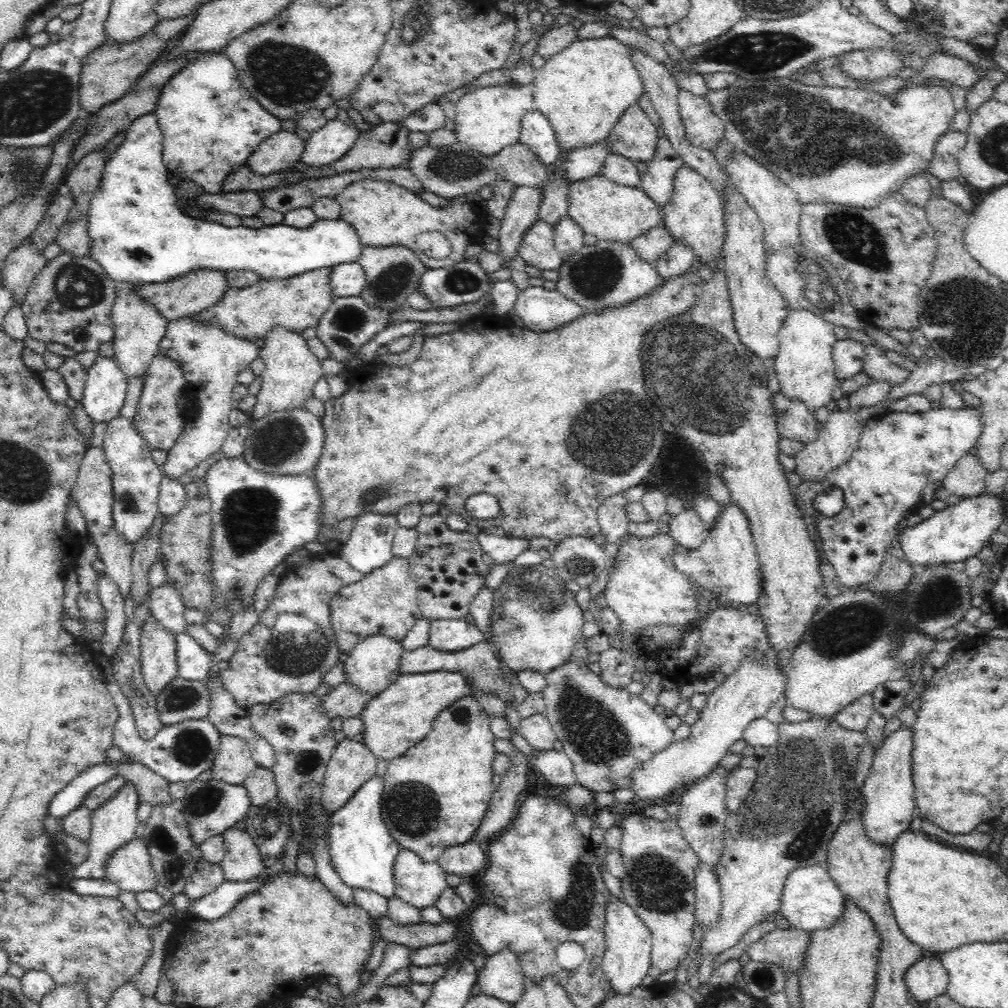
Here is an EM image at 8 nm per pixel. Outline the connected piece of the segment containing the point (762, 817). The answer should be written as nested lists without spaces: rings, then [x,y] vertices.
[[[825,717],[794,723],[785,721],[777,727],[778,740],[768,747],[764,756],[759,758],[753,787],[747,794],[744,804],[737,809],[737,813],[729,814],[724,832],[721,833],[720,857],[714,866],[721,889],[722,908],[718,920],[706,928],[701,944],[697,946],[694,940],[692,948],[682,958],[681,964],[662,973],[656,982],[674,982],[678,967],[682,967],[687,973],[692,969],[698,969],[700,966],[696,965],[698,955],[702,955],[703,960],[709,959],[711,963],[713,958],[736,946],[751,927],[766,920],[769,915],[779,912],[785,880],[792,869],[814,864],[827,868],[828,842],[832,840],[832,834],[836,832],[841,816],[845,812],[841,792],[848,787],[854,787],[853,782],[846,780],[846,784],[843,784],[843,780],[837,776],[833,748],[838,745],[842,747],[844,763],[853,773],[858,756],[867,742],[867,734],[865,731],[848,730],[834,718]]]

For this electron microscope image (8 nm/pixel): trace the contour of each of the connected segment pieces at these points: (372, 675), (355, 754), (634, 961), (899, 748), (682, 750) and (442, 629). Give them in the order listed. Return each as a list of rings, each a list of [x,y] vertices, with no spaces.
[[[374,634],[364,638],[348,653],[347,659],[343,662],[344,672],[346,672],[345,682],[356,687],[358,691],[376,696],[389,688],[389,685],[397,681],[401,675],[400,658],[404,651],[401,641],[388,636]]]
[[[346,736],[341,743],[337,744],[328,760],[322,787],[321,806],[330,814],[342,808],[361,784],[364,784],[369,777],[376,775],[376,759],[375,753],[366,744],[352,741],[352,738]]]
[[[610,896],[605,905],[604,936],[607,948],[601,969],[615,993],[629,993],[631,989],[641,986],[642,979],[650,970],[653,946],[651,932],[627,902]]]
[[[902,725],[887,736],[876,750],[869,775],[861,788],[864,800],[863,827],[867,835],[878,843],[894,844],[899,834],[910,830],[910,822],[917,815],[911,771],[912,749],[912,731]]]
[[[772,648],[766,652],[766,668],[746,658],[736,672],[719,684],[718,688],[707,696],[700,718],[691,726],[690,736],[686,740],[675,741],[674,746],[666,746],[650,757],[650,762],[640,770],[632,770],[634,794],[640,800],[654,800],[668,794],[672,788],[678,788],[688,782],[696,782],[706,776],[718,762],[728,754],[730,746],[743,738],[746,726],[764,717],[765,713],[776,704],[786,689],[787,675],[776,666]]]
[[[464,619],[429,622],[429,646],[437,651],[456,652],[484,641],[484,633]]]

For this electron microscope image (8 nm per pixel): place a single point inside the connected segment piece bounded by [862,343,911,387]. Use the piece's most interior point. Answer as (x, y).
(876, 364)

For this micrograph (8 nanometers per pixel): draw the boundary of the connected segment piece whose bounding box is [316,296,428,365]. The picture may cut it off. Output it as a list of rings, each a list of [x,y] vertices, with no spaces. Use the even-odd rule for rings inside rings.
[[[344,296],[340,298],[334,298],[334,300],[331,302],[331,306],[328,307],[328,310],[321,316],[321,319],[319,320],[319,323],[316,325],[316,337],[318,337],[323,343],[326,348],[329,350],[329,356],[333,358],[334,360],[337,360],[338,362],[341,362],[344,365],[344,362],[348,362],[356,352],[359,353],[359,357],[361,358],[361,362],[363,364],[365,363],[375,363],[377,356],[376,350],[380,348],[380,346],[387,345],[391,340],[396,340],[397,338],[402,338],[402,336],[410,336],[413,335],[417,330],[425,327],[428,325],[428,323],[422,323],[422,322],[400,322],[395,324],[390,324],[392,322],[392,314],[396,312],[396,310],[399,310],[400,308],[396,307],[395,309],[388,309],[388,307],[378,307],[378,305],[368,305],[366,301],[363,300],[363,297],[360,296]]]

